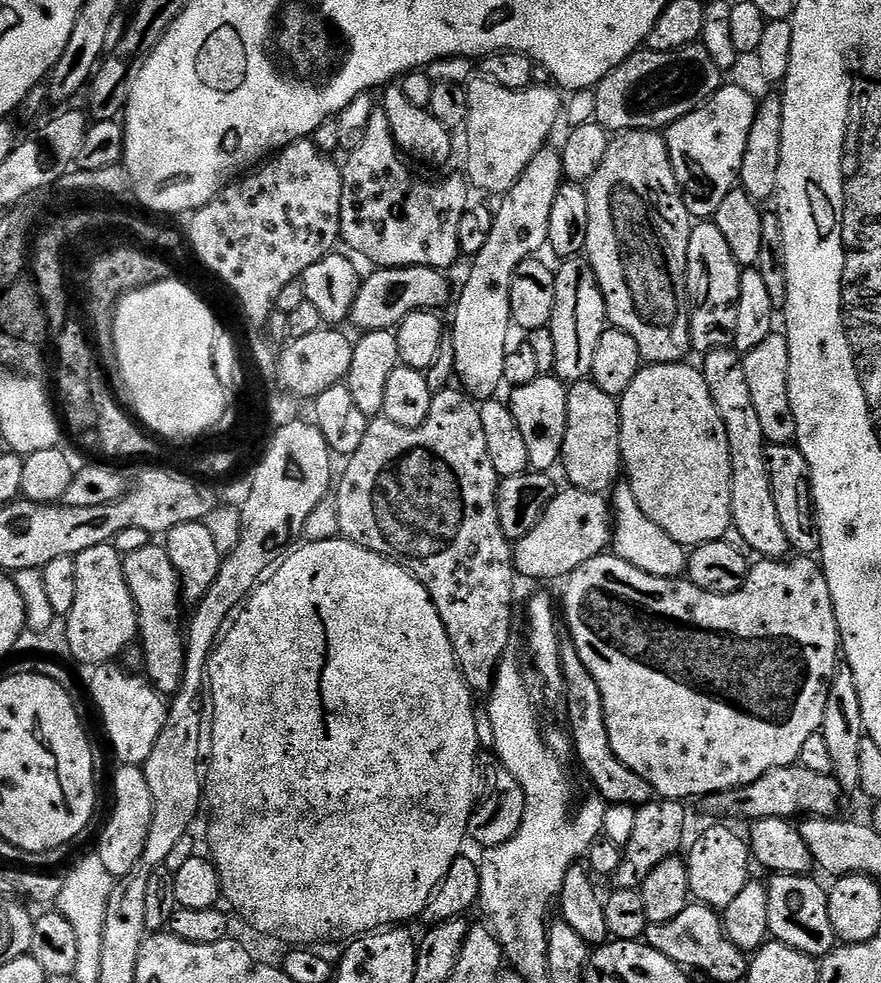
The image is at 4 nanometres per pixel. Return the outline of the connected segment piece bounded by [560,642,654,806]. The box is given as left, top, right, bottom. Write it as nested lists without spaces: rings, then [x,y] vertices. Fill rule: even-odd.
[[[570,642],[561,643],[562,666],[564,667],[564,695],[562,706],[568,714],[568,728],[572,736],[576,756],[587,776],[594,784],[595,793],[609,804],[631,804],[639,806],[647,804],[653,797],[652,787],[645,779],[626,767],[614,754],[610,745],[610,736],[606,731],[606,710],[602,706],[602,690],[598,690],[598,682],[594,682],[594,674],[586,670],[586,662],[578,654],[578,650]]]

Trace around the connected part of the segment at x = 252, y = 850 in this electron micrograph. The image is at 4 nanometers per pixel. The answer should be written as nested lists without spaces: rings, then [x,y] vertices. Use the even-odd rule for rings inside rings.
[[[337,538],[337,539],[333,539],[333,540],[328,540],[328,541],[314,541],[314,542],[312,542],[312,543],[309,543],[309,542],[304,542],[304,543],[301,543],[301,544],[300,544],[300,545],[299,545],[299,547],[297,547],[297,548],[296,548],[296,549],[295,549],[295,550],[293,550],[293,551],[291,551],[291,552],[289,552],[289,554],[288,554],[288,556],[287,556],[287,558],[286,558],[286,559],[285,559],[285,560],[284,560],[284,561],[282,561],[282,562],[281,562],[281,564],[280,564],[280,566],[279,566],[279,568],[277,568],[277,569],[275,569],[275,571],[273,571],[273,572],[272,572],[272,573],[271,573],[271,575],[269,575],[269,576],[268,576],[268,577],[267,577],[267,579],[265,579],[265,580],[264,580],[264,581],[263,581],[263,582],[261,582],[261,583],[260,583],[260,585],[259,585],[259,586],[258,586],[258,587],[256,587],[256,591],[255,591],[255,592],[253,592],[253,593],[251,593],[251,595],[249,595],[249,597],[248,597],[248,599],[247,599],[247,601],[246,601],[246,603],[245,603],[245,604],[244,604],[244,605],[243,605],[243,607],[241,607],[241,608],[240,608],[240,609],[239,609],[239,612],[238,612],[238,615],[237,615],[237,616],[236,616],[236,617],[235,617],[235,619],[233,619],[233,620],[232,620],[232,621],[231,621],[231,624],[230,624],[230,627],[229,627],[229,628],[228,628],[228,629],[227,629],[227,631],[225,631],[225,632],[224,632],[224,633],[223,633],[223,636],[222,636],[222,639],[221,639],[221,641],[220,641],[220,643],[219,643],[219,644],[217,644],[217,646],[216,646],[216,649],[215,649],[215,650],[213,650],[213,651],[212,651],[212,661],[211,661],[211,662],[210,662],[210,666],[209,666],[209,667],[208,667],[208,686],[209,686],[209,689],[210,689],[210,699],[211,699],[211,702],[212,702],[212,734],[211,734],[211,737],[210,737],[210,763],[209,763],[209,764],[208,764],[208,765],[207,765],[207,768],[206,768],[206,788],[207,788],[207,792],[206,792],[206,804],[207,804],[207,807],[208,807],[208,804],[209,804],[209,806],[210,806],[210,807],[212,807],[212,812],[211,812],[211,811],[210,811],[210,822],[209,822],[209,842],[210,842],[210,844],[211,844],[211,847],[212,847],[212,855],[211,855],[211,857],[210,857],[210,859],[211,859],[211,861],[212,861],[212,863],[213,863],[213,864],[215,864],[215,865],[216,865],[216,869],[217,869],[217,870],[218,870],[218,874],[219,874],[219,875],[220,875],[220,886],[221,886],[221,889],[222,889],[222,896],[223,896],[223,899],[224,899],[224,900],[225,900],[225,901],[227,901],[227,900],[229,900],[229,902],[230,902],[230,903],[232,903],[232,908],[233,908],[233,909],[232,909],[232,908],[231,908],[231,911],[232,911],[232,912],[233,912],[233,913],[235,913],[235,915],[238,915],[238,916],[240,916],[240,917],[241,917],[241,918],[242,918],[242,919],[244,919],[244,920],[245,920],[245,922],[247,922],[247,923],[249,923],[249,924],[250,924],[250,926],[252,926],[252,927],[253,927],[253,928],[254,928],[254,930],[258,930],[258,931],[260,931],[260,932],[261,932],[261,933],[262,933],[262,934],[263,934],[263,935],[272,935],[272,936],[273,936],[273,937],[274,937],[274,938],[278,938],[278,939],[281,939],[281,940],[282,940],[282,942],[283,942],[283,943],[284,943],[284,944],[286,944],[286,945],[289,945],[289,946],[312,946],[312,945],[315,945],[315,944],[316,944],[316,943],[317,943],[317,942],[331,942],[331,941],[343,941],[343,942],[351,942],[351,941],[353,941],[353,940],[355,940],[355,939],[357,939],[357,938],[359,938],[359,937],[361,937],[361,936],[367,936],[367,935],[369,935],[369,934],[371,934],[371,933],[373,933],[373,932],[375,932],[375,931],[377,931],[377,930],[384,930],[384,929],[387,929],[387,928],[388,928],[388,927],[389,927],[389,926],[400,926],[400,925],[403,925],[403,924],[400,924],[400,923],[402,923],[402,922],[403,922],[403,920],[412,920],[412,919],[414,919],[414,918],[415,918],[415,916],[417,916],[417,917],[419,917],[419,916],[420,916],[420,915],[421,915],[421,913],[423,913],[423,911],[424,911],[424,909],[425,909],[425,908],[427,908],[427,907],[428,907],[428,904],[429,904],[429,903],[430,903],[430,901],[431,901],[431,900],[432,900],[432,897],[433,897],[433,896],[435,896],[435,894],[436,894],[436,890],[437,890],[437,888],[439,888],[439,886],[440,886],[440,884],[441,884],[441,882],[442,882],[442,881],[443,881],[443,880],[444,880],[444,879],[445,879],[445,878],[446,878],[446,874],[447,874],[447,873],[448,873],[448,871],[449,871],[449,870],[450,870],[450,866],[454,866],[454,862],[455,862],[455,861],[456,861],[456,860],[457,860],[457,859],[458,859],[458,858],[459,858],[459,856],[461,856],[461,855],[462,855],[462,853],[463,853],[463,852],[464,852],[464,851],[465,851],[465,849],[464,849],[464,844],[465,844],[465,845],[466,845],[466,841],[467,841],[467,840],[468,840],[468,823],[469,823],[469,822],[470,822],[470,814],[471,814],[471,813],[472,813],[472,809],[473,809],[473,807],[474,807],[474,805],[475,805],[475,803],[476,803],[476,801],[477,801],[477,799],[478,799],[478,764],[477,764],[477,768],[476,768],[476,759],[478,759],[478,758],[479,758],[479,756],[480,756],[480,740],[482,740],[482,734],[481,734],[481,733],[480,733],[480,732],[479,732],[479,731],[478,731],[478,729],[477,729],[477,727],[476,727],[476,725],[475,725],[475,716],[476,716],[476,714],[477,714],[477,711],[478,711],[478,708],[477,708],[477,705],[476,705],[476,706],[474,706],[474,705],[472,705],[472,699],[474,699],[474,693],[473,693],[473,691],[472,691],[472,689],[471,689],[471,688],[469,688],[469,687],[468,687],[468,683],[467,683],[467,682],[466,682],[466,681],[464,681],[464,676],[463,676],[463,674],[462,674],[462,673],[460,673],[460,664],[459,664],[459,662],[458,662],[458,661],[456,661],[456,655],[455,655],[455,654],[454,654],[454,650],[453,650],[453,649],[452,649],[452,643],[451,643],[451,642],[450,642],[450,638],[449,638],[449,637],[448,637],[448,635],[447,635],[447,634],[446,634],[446,626],[442,626],[442,618],[438,618],[438,610],[437,610],[437,609],[436,609],[436,607],[435,607],[435,606],[434,606],[434,602],[433,602],[433,601],[432,601],[432,599],[431,599],[431,598],[430,598],[430,594],[429,594],[429,593],[428,593],[428,591],[427,591],[427,590],[426,590],[426,586],[422,586],[422,582],[418,582],[418,581],[417,581],[417,580],[416,580],[416,579],[415,579],[415,578],[413,578],[413,577],[412,577],[412,576],[411,576],[411,575],[410,575],[410,573],[408,573],[408,572],[407,572],[407,571],[406,571],[406,570],[405,570],[405,568],[404,568],[404,567],[402,567],[402,566],[401,566],[401,564],[395,564],[395,563],[394,563],[394,561],[392,561],[392,560],[387,560],[387,558],[386,558],[386,557],[384,557],[384,556],[380,556],[380,555],[378,555],[378,554],[377,554],[377,552],[371,552],[371,551],[370,551],[370,550],[366,550],[366,549],[365,549],[365,548],[363,548],[363,547],[362,547],[362,546],[358,546],[358,545],[357,545],[357,544],[352,544],[352,543],[350,543],[350,541],[348,541],[348,540],[345,540],[345,539],[343,539],[343,538]]]

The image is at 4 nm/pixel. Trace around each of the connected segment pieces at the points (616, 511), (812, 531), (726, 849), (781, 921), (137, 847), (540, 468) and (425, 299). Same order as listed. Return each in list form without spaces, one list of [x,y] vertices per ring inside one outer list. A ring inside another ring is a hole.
[[[627,482],[617,483],[610,493],[614,527],[612,529],[611,547],[615,555],[622,557],[630,566],[642,570],[646,574],[654,574],[658,578],[671,580],[683,577],[688,567],[688,552],[683,544],[674,542],[666,530],[654,526],[646,514],[642,514],[638,502],[634,498],[634,490],[630,490]]]
[[[795,443],[768,444],[770,486],[774,490],[774,506],[778,509],[778,522],[786,530],[789,549],[800,554],[816,554],[820,550],[820,528],[816,525],[816,504],[812,501],[812,475],[810,466]]]
[[[712,822],[693,842],[692,849],[686,855],[691,899],[715,910],[728,908],[730,902],[734,902],[734,898],[738,898],[738,894],[746,890],[751,877],[748,875],[754,869],[752,849],[749,848],[747,839],[724,824],[727,823]]]
[[[779,874],[767,881],[768,889],[768,931],[771,939],[780,940],[802,954],[827,958],[838,946],[834,926],[830,926],[828,888],[807,875],[782,876]]]
[[[125,764],[117,767],[116,777],[112,780],[112,792],[116,795],[116,805],[112,808],[112,817],[100,836],[98,855],[102,866],[113,878],[130,874],[146,850],[146,834],[150,834],[150,822],[154,818],[154,798],[150,794],[150,782],[146,782],[143,767]]]
[[[541,374],[534,382],[526,382],[526,386],[511,389],[510,407],[514,414],[514,422],[518,422],[518,430],[522,430],[522,438],[526,442],[528,467],[534,472],[551,473],[552,467],[561,463],[562,442],[566,442],[566,402],[569,385],[554,374]]]
[[[376,268],[369,276],[365,275],[360,282],[360,289],[354,300],[350,324],[360,328],[361,333],[377,332],[378,330],[395,330],[410,314],[425,310],[440,310],[440,307],[453,299],[454,290],[448,285],[448,280],[443,271],[438,268]]]

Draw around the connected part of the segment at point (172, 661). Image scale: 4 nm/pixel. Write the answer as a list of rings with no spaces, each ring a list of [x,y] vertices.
[[[153,542],[124,556],[124,573],[130,586],[130,594],[136,603],[136,614],[140,618],[139,639],[144,640],[144,664],[148,667],[147,679],[152,681],[156,691],[171,698],[180,689],[184,677],[184,642],[186,628],[180,624],[182,589],[180,575],[170,560],[167,547]]]

